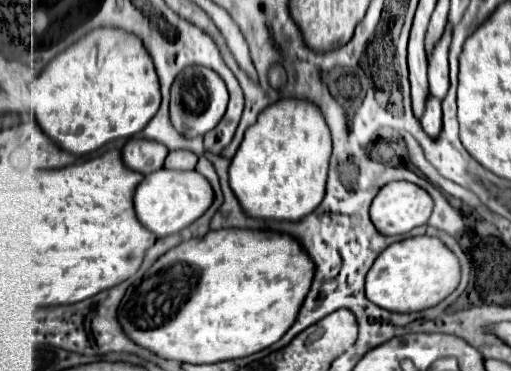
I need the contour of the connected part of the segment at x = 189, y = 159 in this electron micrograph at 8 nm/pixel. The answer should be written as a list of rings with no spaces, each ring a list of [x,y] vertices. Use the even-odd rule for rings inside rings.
[[[178,149],[178,151],[168,153],[164,167],[168,167],[168,169],[194,169],[196,163],[198,163],[198,155],[194,155],[192,151],[186,151],[186,149]]]

